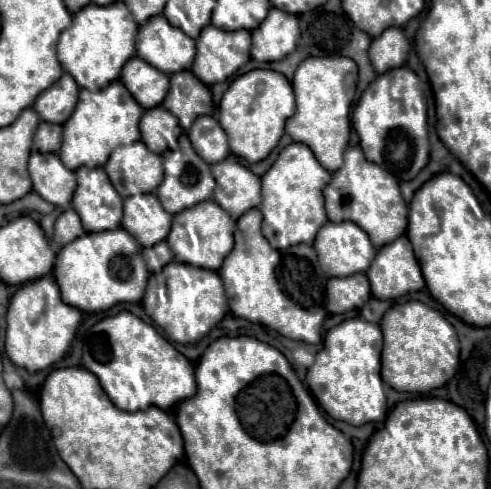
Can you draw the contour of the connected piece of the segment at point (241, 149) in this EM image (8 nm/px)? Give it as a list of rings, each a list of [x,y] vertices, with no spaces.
[[[251,70],[237,76],[219,104],[219,124],[227,134],[235,156],[255,164],[277,146],[285,130],[285,120],[295,112],[295,98],[289,80],[275,70]]]

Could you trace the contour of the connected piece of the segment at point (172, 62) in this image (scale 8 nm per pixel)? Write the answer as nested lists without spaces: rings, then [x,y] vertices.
[[[159,14],[139,26],[137,56],[165,74],[189,70],[195,56],[195,40]]]

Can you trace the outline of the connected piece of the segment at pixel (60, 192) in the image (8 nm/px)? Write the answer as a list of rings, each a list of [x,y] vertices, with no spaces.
[[[33,152],[29,158],[29,174],[33,180],[33,190],[47,202],[67,210],[71,206],[71,196],[75,192],[75,172],[65,168],[57,154]]]

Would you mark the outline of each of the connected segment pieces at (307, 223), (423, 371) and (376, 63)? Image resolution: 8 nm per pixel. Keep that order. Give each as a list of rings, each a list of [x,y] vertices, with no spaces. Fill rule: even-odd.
[[[291,142],[279,152],[273,166],[261,176],[263,202],[259,210],[263,212],[263,236],[277,250],[285,250],[293,244],[313,244],[313,236],[327,222],[323,188],[331,180],[331,174],[319,164],[309,146]]]
[[[419,300],[391,306],[381,320],[383,336],[387,332],[387,366],[385,350],[381,354],[381,376],[399,392],[429,392],[445,386],[459,366],[459,338],[455,328],[443,318],[441,312],[429,308]]]
[[[387,28],[381,36],[373,38],[369,48],[369,60],[377,74],[385,74],[391,68],[403,66],[409,54],[409,40],[401,28]]]

